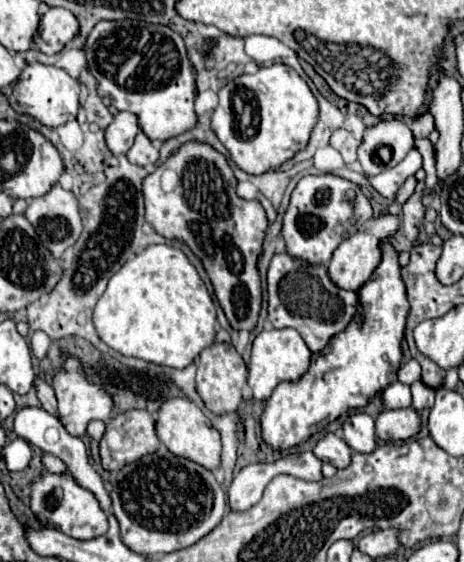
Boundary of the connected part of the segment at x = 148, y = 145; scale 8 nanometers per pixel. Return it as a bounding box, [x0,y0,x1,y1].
[126,131,158,165]

